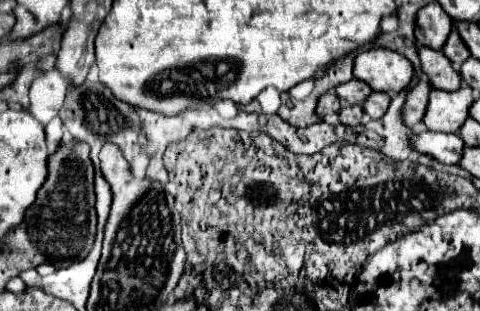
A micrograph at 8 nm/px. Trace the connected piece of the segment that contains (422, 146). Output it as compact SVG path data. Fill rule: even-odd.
M420 131L410 135L410 145L422 155L430 155L444 165L454 165L460 161L464 143L454 133L436 133L436 131Z

